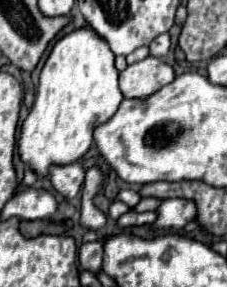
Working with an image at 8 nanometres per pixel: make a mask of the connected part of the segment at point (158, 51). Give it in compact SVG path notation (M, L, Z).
M161 34L161 36L157 36L153 42L151 42L151 56L155 56L155 58L163 58L167 52L169 52L169 46L171 46L171 42L169 42L169 34Z

